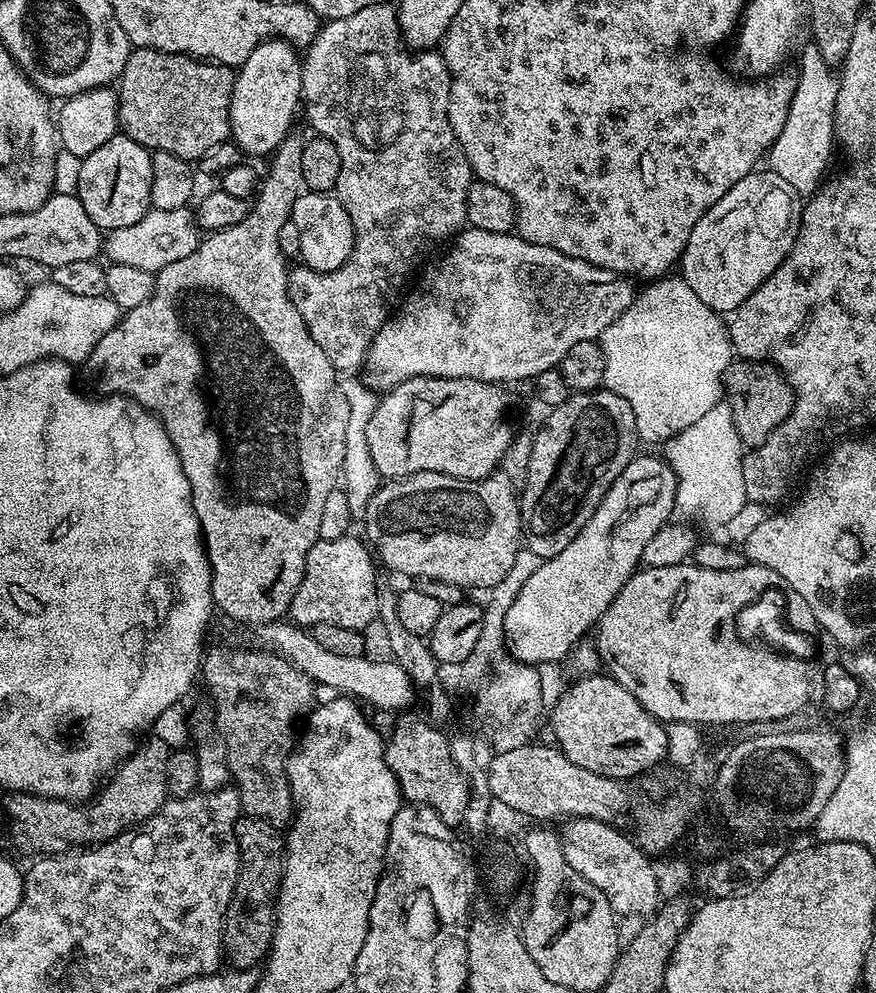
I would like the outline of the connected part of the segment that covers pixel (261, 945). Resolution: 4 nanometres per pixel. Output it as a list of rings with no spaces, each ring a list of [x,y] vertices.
[[[241,815],[240,819],[236,821],[236,837],[240,851],[240,873],[232,901],[228,907],[228,913],[224,915],[222,956],[227,963],[228,960],[232,963],[229,965],[233,969],[252,970],[267,957],[268,950],[272,946],[272,935],[276,925],[276,893],[280,891],[280,879],[284,877],[286,840],[281,829],[274,827],[270,822],[245,815]]]

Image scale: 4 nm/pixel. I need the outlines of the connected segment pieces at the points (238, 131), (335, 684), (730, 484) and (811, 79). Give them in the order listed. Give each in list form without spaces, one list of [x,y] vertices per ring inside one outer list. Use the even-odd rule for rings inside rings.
[[[267,40],[259,44],[254,50],[254,54],[250,54],[250,58],[246,58],[244,64],[239,65],[236,81],[230,94],[230,130],[232,131],[230,140],[241,149],[245,157],[271,157],[276,147],[290,135],[290,131],[293,129],[291,128],[292,119],[295,118],[296,112],[298,116],[302,108],[301,63],[302,60],[297,49],[293,48],[291,44],[284,40]]]
[[[277,622],[265,624],[259,629],[259,643],[269,652],[277,652],[284,656],[291,664],[298,666],[302,674],[312,679],[313,685],[333,688],[333,693],[343,694],[348,698],[355,698],[365,705],[373,704],[384,712],[403,713],[412,704],[414,685],[411,677],[395,659],[371,660],[368,654],[358,658],[346,658],[342,654],[333,654],[324,649],[319,642],[314,642],[311,631],[307,627],[293,622]],[[404,708],[404,709],[403,709]]]
[[[727,402],[713,406],[704,417],[698,418],[694,426],[686,426],[667,445],[666,459],[671,468],[676,469],[676,512],[684,516],[697,516],[704,524],[716,528],[719,524],[728,524],[749,503],[746,494],[746,482],[742,482],[742,462],[746,451],[745,445],[738,438],[734,426],[734,414],[730,414]]]
[[[808,46],[800,60],[800,72],[796,76],[790,114],[786,114],[786,126],[782,126],[782,134],[778,134],[766,153],[766,164],[770,171],[790,182],[800,198],[811,197],[821,187],[828,159],[832,156],[832,144],[834,148],[840,82],[837,73],[832,73],[828,68],[831,68],[829,61],[820,56],[820,51],[814,46]]]

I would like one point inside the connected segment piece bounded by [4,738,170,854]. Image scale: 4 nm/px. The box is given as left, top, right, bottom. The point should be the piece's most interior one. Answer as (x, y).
(137, 789)

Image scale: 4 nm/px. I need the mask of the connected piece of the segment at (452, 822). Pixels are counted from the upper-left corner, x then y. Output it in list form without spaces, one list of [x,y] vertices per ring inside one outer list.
[[[412,714],[401,715],[397,719],[401,720],[393,726],[392,733],[387,733],[384,757],[388,763],[388,769],[392,771],[394,778],[399,782],[400,794],[405,801],[434,810],[438,814],[438,818],[442,818],[442,822],[446,822],[446,826],[450,826],[454,830],[459,829],[466,818],[470,789],[464,773],[461,772],[450,754],[449,737],[447,735],[443,736],[440,733],[443,731],[427,719],[421,718],[419,720],[416,716],[408,715]]]

